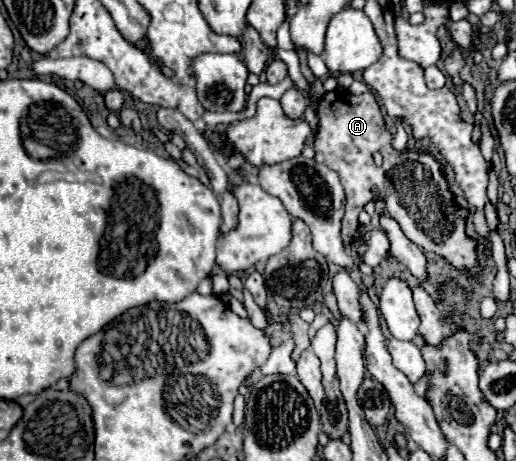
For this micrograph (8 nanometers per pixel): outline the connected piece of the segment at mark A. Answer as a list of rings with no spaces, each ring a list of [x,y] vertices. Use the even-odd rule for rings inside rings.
[[[348,90],[326,92],[316,108],[318,114],[318,134],[314,140],[316,162],[326,164],[338,172],[344,192],[346,192],[346,214],[342,218],[342,242],[350,242],[358,236],[358,214],[368,202],[384,200],[384,210],[400,224],[402,232],[420,248],[446,258],[456,270],[470,270],[480,274],[482,266],[478,262],[478,240],[466,234],[468,210],[456,204],[456,196],[450,192],[448,178],[442,164],[422,150],[396,150],[392,146],[392,132],[382,120],[382,110],[372,92],[354,96]],[[372,152],[384,156],[384,164],[376,166]]]

